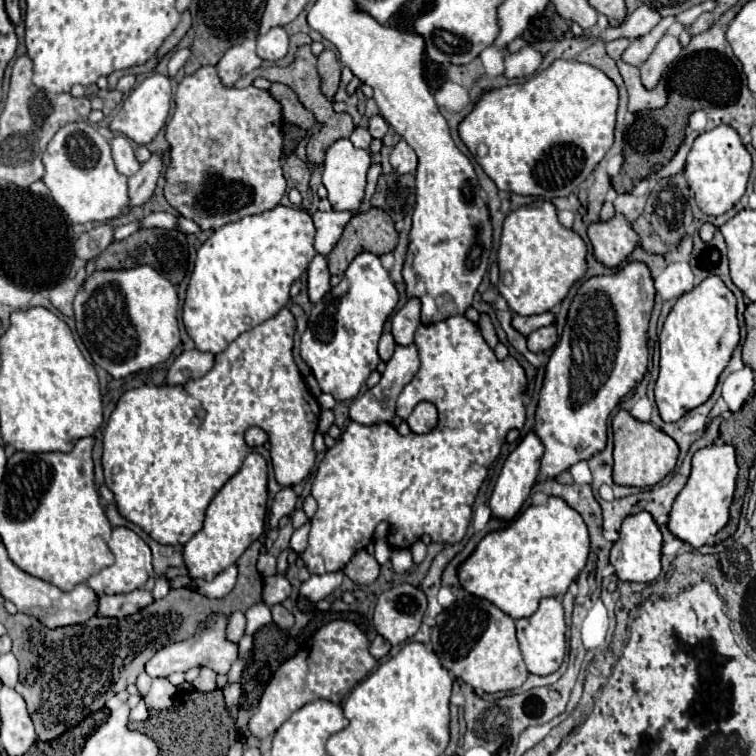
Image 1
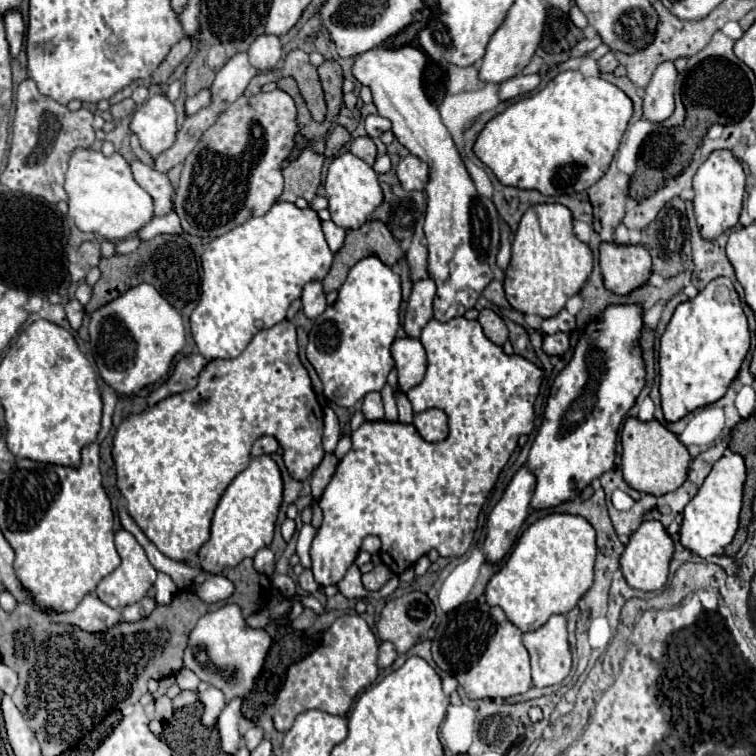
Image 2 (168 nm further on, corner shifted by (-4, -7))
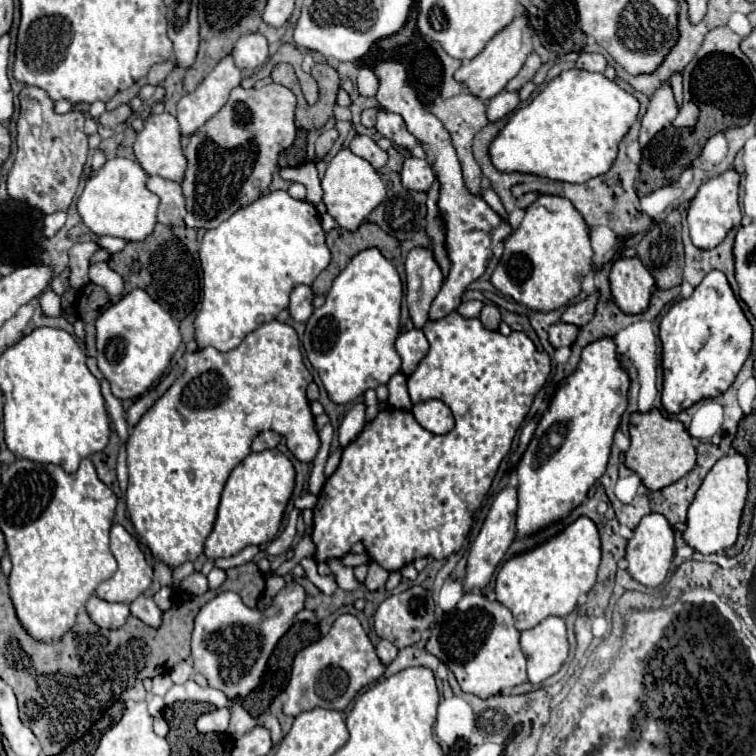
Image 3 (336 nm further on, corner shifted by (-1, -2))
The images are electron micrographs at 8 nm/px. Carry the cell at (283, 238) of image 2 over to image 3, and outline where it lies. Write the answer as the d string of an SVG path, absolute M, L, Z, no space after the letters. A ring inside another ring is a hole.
M274 191L236 211L216 229L206 231L200 243L200 261L204 271L203 295L201 309L194 321L198 347L230 351L238 347L240 341L258 325L274 321L276 315L288 305L288 297L298 283L312 285L314 279L328 267L330 251L326 247L320 215L314 205L308 201L292 199L286 191Z

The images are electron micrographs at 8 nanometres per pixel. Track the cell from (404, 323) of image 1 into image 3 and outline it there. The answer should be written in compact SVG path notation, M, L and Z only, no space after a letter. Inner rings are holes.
M412 249L406 259L406 301L414 327L420 329L428 321L428 309L440 291L442 271L432 251Z

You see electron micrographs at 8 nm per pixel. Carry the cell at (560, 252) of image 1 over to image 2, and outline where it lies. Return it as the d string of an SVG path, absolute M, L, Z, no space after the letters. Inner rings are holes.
M563 204L531 206L515 232L511 262L505 270L505 296L509 304L523 314L539 314L543 318L557 316L565 302L575 296L587 282L593 268L593 254L573 232L573 214Z

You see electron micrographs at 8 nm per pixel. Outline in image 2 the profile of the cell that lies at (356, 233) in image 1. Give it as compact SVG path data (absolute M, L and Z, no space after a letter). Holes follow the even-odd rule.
M379 220L365 222L357 230L347 230L343 246L335 252L333 266L329 274L323 278L323 290L333 292L339 290L343 280L347 278L349 268L359 262L361 258L367 256L377 256L381 258L387 266L393 266L397 260L401 260L403 250L399 242L391 236L387 226Z

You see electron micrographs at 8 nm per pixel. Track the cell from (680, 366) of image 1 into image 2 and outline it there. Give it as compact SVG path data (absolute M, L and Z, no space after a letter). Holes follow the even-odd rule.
M727 278L711 280L695 298L679 304L661 336L659 376L661 406L667 422L677 422L689 412L713 404L727 392L751 346L741 300Z

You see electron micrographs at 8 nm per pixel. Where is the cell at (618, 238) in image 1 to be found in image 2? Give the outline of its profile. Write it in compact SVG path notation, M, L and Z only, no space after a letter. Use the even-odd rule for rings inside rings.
M601 244L601 272L607 290L627 296L649 282L651 256L643 246Z

